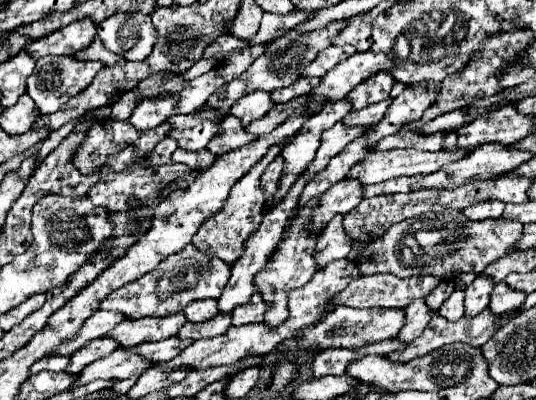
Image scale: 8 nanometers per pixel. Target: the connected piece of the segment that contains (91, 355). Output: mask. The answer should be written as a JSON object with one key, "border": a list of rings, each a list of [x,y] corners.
{"border":[[[104,336],[100,340],[94,340],[92,344],[88,344],[88,346],[80,348],[78,352],[72,354],[72,364],[68,364],[66,372],[80,372],[90,362],[94,362],[98,358],[104,358],[104,356],[110,356],[116,348],[120,348],[120,344],[114,338]]]}

